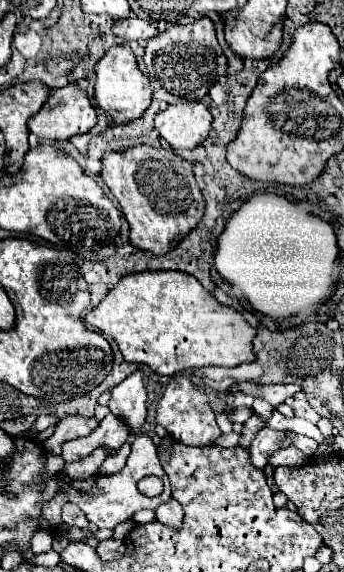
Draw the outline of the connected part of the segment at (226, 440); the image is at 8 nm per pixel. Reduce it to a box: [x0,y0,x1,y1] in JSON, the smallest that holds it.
[209,432,239,448]

